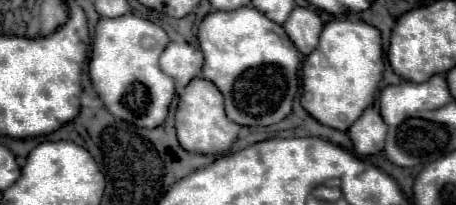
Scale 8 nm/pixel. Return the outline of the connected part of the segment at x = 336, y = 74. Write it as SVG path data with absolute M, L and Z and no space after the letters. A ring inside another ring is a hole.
M332 20L324 26L318 48L306 56L302 66L302 106L324 126L346 132L348 126L374 102L376 84L384 72L380 32L356 20Z

